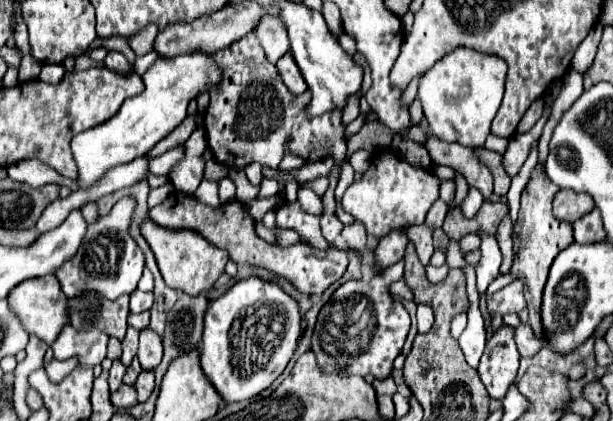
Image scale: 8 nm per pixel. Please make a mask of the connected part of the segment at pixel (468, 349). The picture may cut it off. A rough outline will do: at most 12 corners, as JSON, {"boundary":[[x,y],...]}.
{"boundary":[[465,266],[471,308],[459,336],[467,362],[477,368],[487,332],[479,310],[475,268]]}

